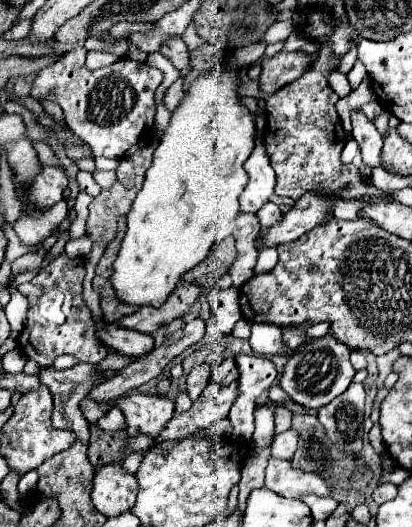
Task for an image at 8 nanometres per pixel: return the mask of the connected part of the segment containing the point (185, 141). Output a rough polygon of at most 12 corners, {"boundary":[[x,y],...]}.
{"boundary":[[229,57],[189,85],[111,283],[159,307],[233,233],[255,117]]}

